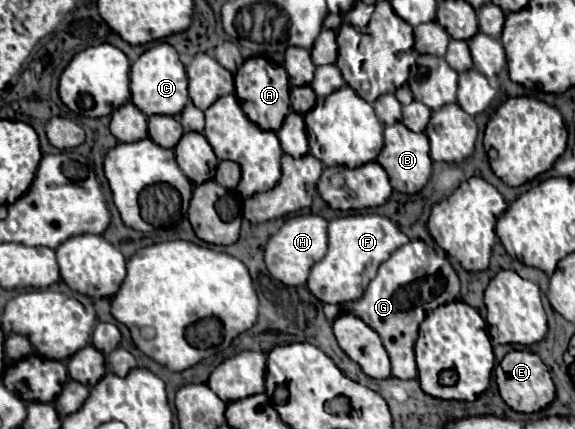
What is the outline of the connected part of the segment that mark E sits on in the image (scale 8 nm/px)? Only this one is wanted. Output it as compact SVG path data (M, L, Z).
M510 351L500 363L498 369L494 369L494 375L498 375L496 385L498 391L502 395L502 399L520 413L534 413L544 409L546 405L552 403L552 399L556 397L554 393L554 383L550 377L548 367L542 363L542 359L532 353L532 351Z

